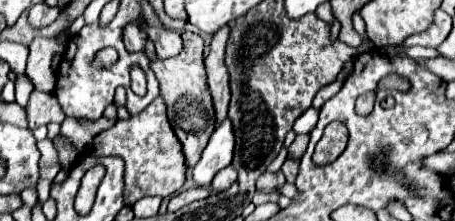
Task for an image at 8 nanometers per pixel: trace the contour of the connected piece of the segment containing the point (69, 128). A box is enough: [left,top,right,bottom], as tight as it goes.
[61,118,115,152]

